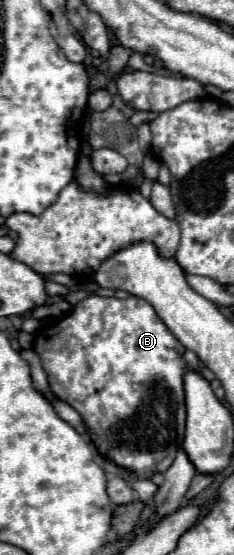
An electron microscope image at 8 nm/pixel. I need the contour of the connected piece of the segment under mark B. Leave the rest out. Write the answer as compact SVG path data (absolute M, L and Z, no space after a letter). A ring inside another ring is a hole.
M87 296L51 328L39 332L35 340L33 350L39 354L45 372L49 374L51 390L59 400L65 400L81 414L99 454L137 478L151 478L155 472L165 472L171 466L185 432L183 376L189 366L183 358L185 346L169 332L149 302L135 296L125 300Z

